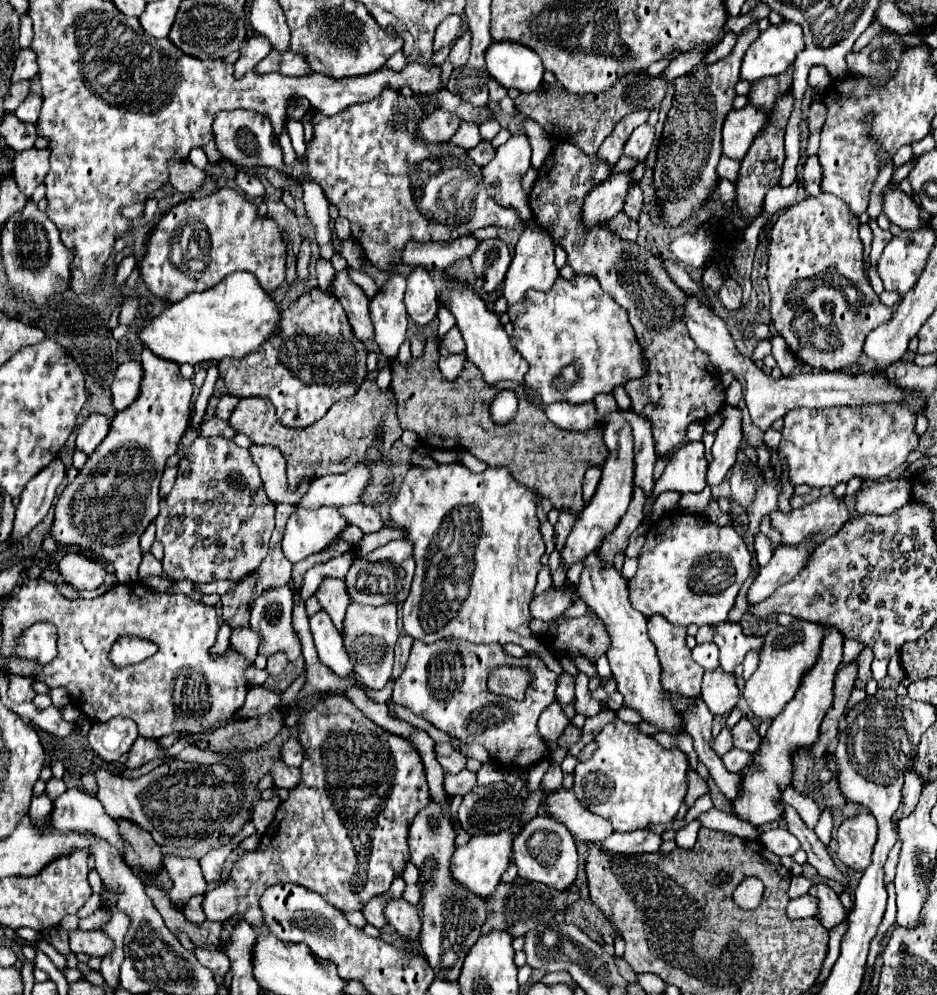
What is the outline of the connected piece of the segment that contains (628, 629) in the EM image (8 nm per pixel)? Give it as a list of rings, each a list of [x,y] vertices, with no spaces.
[[[591,553],[589,557],[585,557],[577,591],[581,599],[587,601],[591,611],[599,615],[599,619],[605,623],[609,631],[611,649],[609,649],[607,659],[609,659],[613,677],[617,681],[617,691],[625,697],[625,705],[639,711],[645,717],[645,721],[665,727],[667,733],[677,735],[677,727],[681,725],[681,719],[669,703],[669,693],[659,683],[661,667],[659,667],[655,645],[647,635],[647,619],[631,607],[627,583],[621,577],[621,573],[613,567],[611,561],[601,561],[599,553]]]

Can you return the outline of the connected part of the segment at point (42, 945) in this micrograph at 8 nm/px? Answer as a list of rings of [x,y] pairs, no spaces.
[[[40,940],[36,944],[37,948],[44,952],[61,972],[63,971],[63,969],[65,969],[65,957],[60,954],[53,946],[51,946],[46,940]]]

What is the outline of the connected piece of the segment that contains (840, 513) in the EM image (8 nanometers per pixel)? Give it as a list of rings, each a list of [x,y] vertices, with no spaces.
[[[833,493],[821,495],[821,497],[819,497],[817,501],[813,501],[811,505],[805,505],[805,507],[801,507],[801,509],[791,509],[789,513],[781,513],[779,509],[775,509],[775,511],[769,513],[771,527],[781,533],[781,543],[783,543],[783,545],[795,547],[795,545],[801,545],[801,543],[805,543],[807,539],[813,537],[813,541],[807,545],[809,555],[811,555],[825,539],[837,535],[839,529],[849,521],[849,517],[851,517],[851,513],[849,513],[847,505],[845,505],[839,497],[835,497]]]

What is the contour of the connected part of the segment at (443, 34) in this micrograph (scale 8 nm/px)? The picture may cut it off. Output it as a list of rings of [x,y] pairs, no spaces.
[[[449,15],[445,21],[441,21],[439,27],[437,27],[437,31],[435,31],[433,51],[439,51],[439,49],[447,47],[457,37],[459,27],[461,27],[461,17],[459,15]]]

